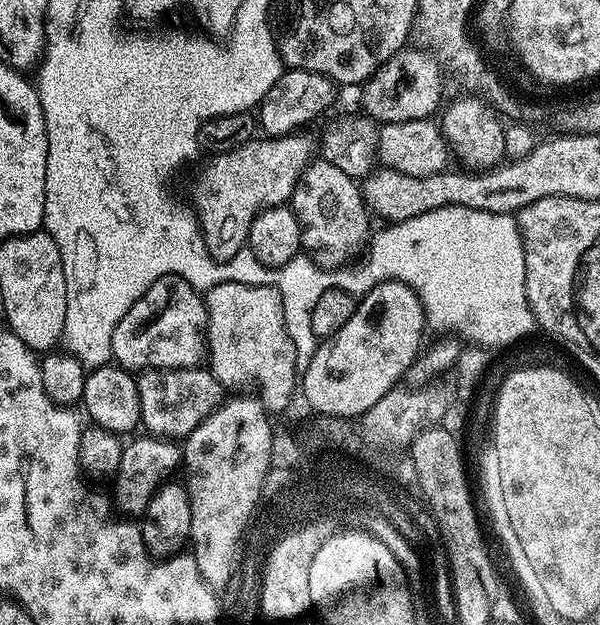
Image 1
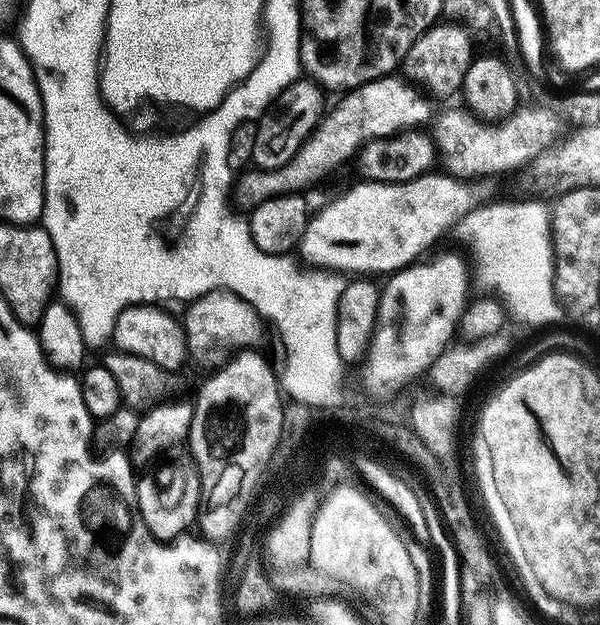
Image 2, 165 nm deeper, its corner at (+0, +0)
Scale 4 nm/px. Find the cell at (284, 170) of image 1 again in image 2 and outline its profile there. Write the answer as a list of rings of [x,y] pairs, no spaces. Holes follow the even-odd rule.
[[[396,74],[366,82],[362,86],[345,91],[341,96],[344,97],[333,108],[331,105],[327,109],[326,115],[288,165],[276,168],[273,172],[248,170],[241,175],[245,175],[241,180],[239,177],[235,181],[234,200],[241,209],[253,210],[273,196],[299,193],[302,190],[300,188],[320,179],[331,168],[338,167],[351,156],[353,159],[358,150],[372,140],[392,137],[405,130],[419,129],[424,126],[420,124],[427,125],[434,116],[431,104],[433,101],[417,85]]]

